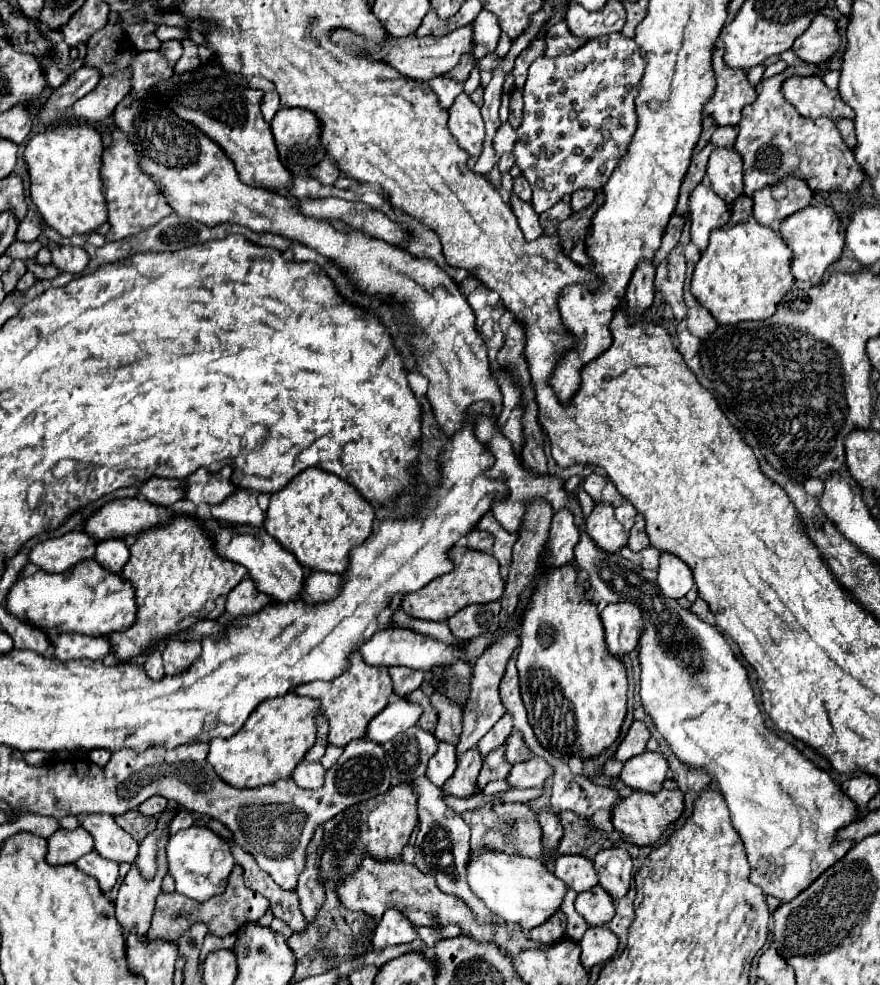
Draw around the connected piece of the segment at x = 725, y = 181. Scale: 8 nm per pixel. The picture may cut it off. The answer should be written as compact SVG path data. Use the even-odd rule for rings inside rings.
M716 147L708 159L708 179L728 205L742 195L742 157L730 147Z

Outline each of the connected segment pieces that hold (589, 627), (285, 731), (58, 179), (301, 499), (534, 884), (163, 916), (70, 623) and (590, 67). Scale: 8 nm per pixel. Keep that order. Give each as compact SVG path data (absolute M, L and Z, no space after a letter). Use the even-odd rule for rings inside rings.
M572 565L548 569L542 575L522 615L520 639L522 645L516 661L520 689L528 711L528 721L540 745L554 757L562 759L578 755L586 761L606 751L618 739L622 721L626 717L626 667L620 659L606 651L598 607L584 599L582 587L576 585L576 569Z
M286 693L282 697L268 699L252 711L252 715L246 719L246 723L242 725L242 729L238 733L234 733L228 739L214 737L210 741L210 751L208 751L206 761L214 767L216 775L222 781L226 781L232 787L240 787L240 789L262 787L262 785L274 783L276 779L290 779L296 765L304 759L306 751L316 741L316 721L314 721L316 713L318 713L318 701L310 699L310 697L300 697L300 695L294 695L294 693Z
M86 123L48 129L26 145L24 159L30 173L30 197L44 223L62 237L94 233L108 221L104 181L100 179L102 153L100 133Z
M310 467L270 497L264 529L290 551L302 567L310 571L344 573L348 569L350 549L368 539L372 523L374 507L352 485L318 467Z
M488 847L470 853L466 865L466 883L494 915L502 917L508 923L520 923L526 933L560 909L562 897L568 889L550 869L544 869L538 859L524 855L506 855Z
M234 865L232 873L230 873L230 881L228 881L228 889L220 895L220 897L212 897L206 903L196 903L180 893L160 893L156 899L156 911L152 917L152 925L150 931L146 935L148 941L158 941L158 939L168 939L174 945L178 945L180 937L184 931L188 931L194 923L204 923L208 927L208 931L212 935L224 937L224 935L232 935L238 929L242 929L248 923L256 923L270 907L270 901L264 899L260 893L248 889L244 885L242 879L242 869L240 865Z
M84 559L64 573L36 571L30 577L20 577L12 585L6 597L6 609L12 615L36 625L52 639L62 633L54 641L54 653L60 661L74 661L74 659L102 661L110 653L112 645L106 637L96 637L96 635L102 635L102 631L108 631L110 635L130 629L130 625L134 625L136 621L134 597L136 595L132 583L128 583L124 577L116 573L110 573L98 561ZM84 627L94 627L94 629L86 631ZM80 633L92 633L94 637Z
M622 33L594 37L568 55L552 59L538 57L532 61L524 85L524 115L520 127L516 129L518 137L512 153L516 157L516 165L532 187L532 207L536 213L548 211L564 195L572 195L574 191L600 191L604 187L612 171L628 153L628 143L636 133L638 117L634 99L638 97L642 73L642 51L634 39L624 37Z

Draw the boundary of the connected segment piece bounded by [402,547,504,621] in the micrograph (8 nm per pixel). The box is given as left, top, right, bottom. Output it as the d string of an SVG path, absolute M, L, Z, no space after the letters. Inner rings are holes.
M452 547L448 551L448 557L454 563L454 569L450 573L436 577L434 581L430 581L428 587L422 587L416 593L404 595L402 611L406 615L418 617L418 619L430 619L430 621L446 621L466 605L496 601L502 595L504 581L500 577L500 565L490 553L472 551L468 547Z

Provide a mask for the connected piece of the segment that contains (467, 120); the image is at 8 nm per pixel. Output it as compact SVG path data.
M462 93L454 99L448 113L450 113L448 129L456 137L458 145L470 157L480 155L482 141L484 141L484 121L480 115L480 107L472 103L466 93Z

